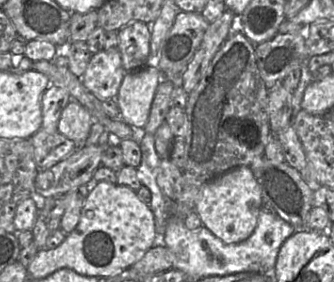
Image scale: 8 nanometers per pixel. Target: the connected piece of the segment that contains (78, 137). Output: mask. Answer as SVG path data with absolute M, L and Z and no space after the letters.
M70 100L61 112L57 129L77 147L84 146L93 122L89 111L83 105L76 100Z

